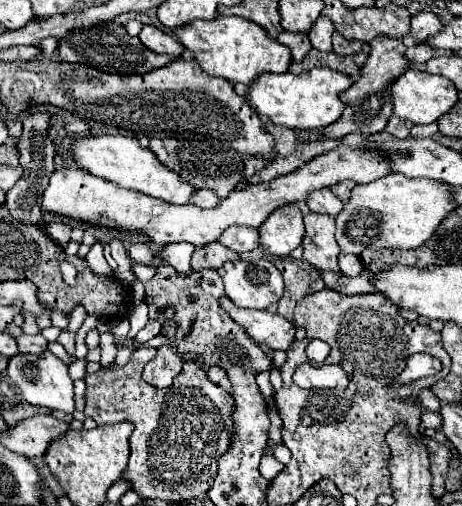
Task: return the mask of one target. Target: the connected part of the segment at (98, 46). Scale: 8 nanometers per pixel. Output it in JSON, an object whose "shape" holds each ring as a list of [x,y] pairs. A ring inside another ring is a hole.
{"shape":[[[113,20],[101,22],[93,28],[81,28],[69,32],[65,38],[59,40],[59,58],[65,62],[79,62],[103,72],[117,72],[117,74],[145,74],[171,62],[169,56],[159,56],[147,50],[139,38],[129,36],[125,26]]]}

